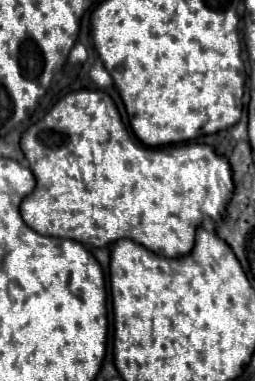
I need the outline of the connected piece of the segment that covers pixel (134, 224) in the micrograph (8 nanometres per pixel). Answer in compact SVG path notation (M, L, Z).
M84 89L68 93L42 121L22 135L20 147L36 177L36 191L20 205L24 223L40 235L74 239L86 247L106 247L118 239L132 239L168 259L188 255L204 217L222 223L234 195L232 165L212 145L182 143L146 147L128 133L112 97L104 91Z

